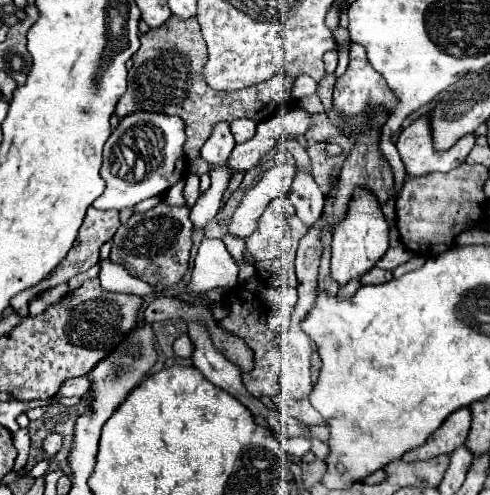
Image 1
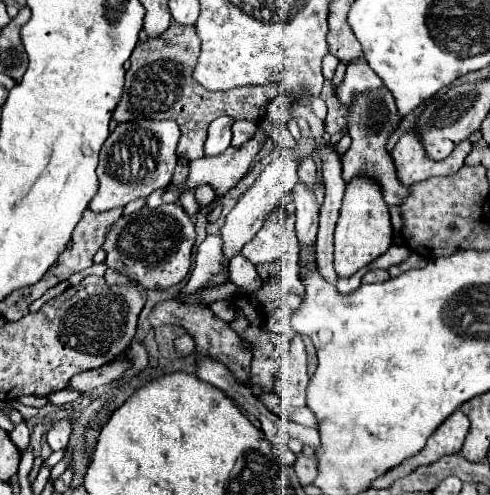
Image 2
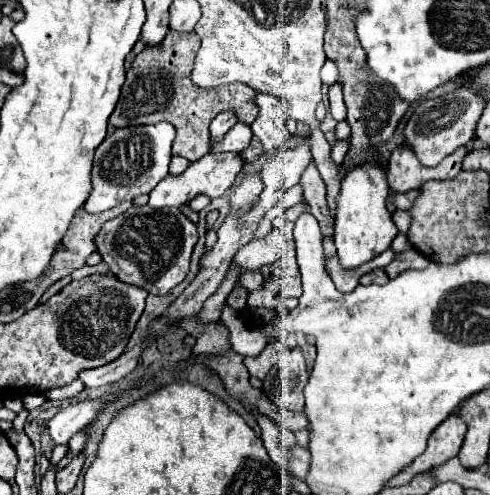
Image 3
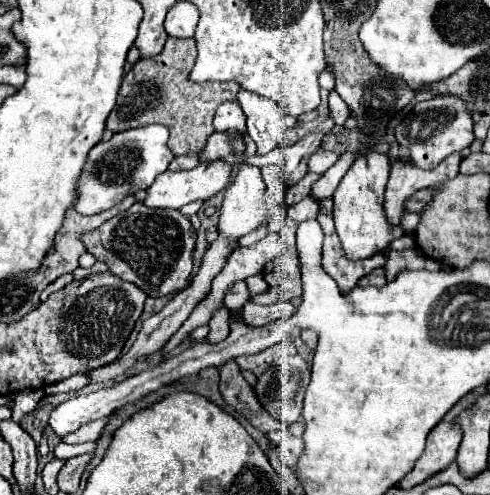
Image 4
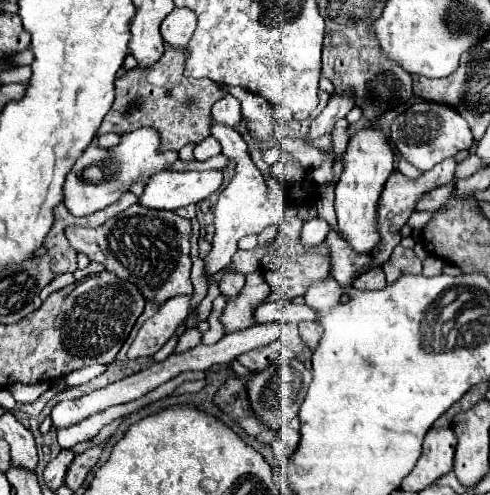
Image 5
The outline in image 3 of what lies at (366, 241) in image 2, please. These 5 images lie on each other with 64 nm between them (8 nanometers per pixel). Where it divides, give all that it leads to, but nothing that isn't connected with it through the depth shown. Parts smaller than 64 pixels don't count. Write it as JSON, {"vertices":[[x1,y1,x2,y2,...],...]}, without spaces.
{"vertices":[[368,160,364,164,358,164,358,168,352,168,344,176,340,194,336,198,336,234,334,234,342,266,356,268,390,248,392,240,398,234,398,228,394,226,386,210,386,196,388,196,386,170,378,162]]}

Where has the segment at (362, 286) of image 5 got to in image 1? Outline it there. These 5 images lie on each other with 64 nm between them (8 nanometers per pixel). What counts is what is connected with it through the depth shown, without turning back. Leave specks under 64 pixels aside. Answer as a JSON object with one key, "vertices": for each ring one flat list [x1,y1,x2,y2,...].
{"vertices":[[372,268,360,278,362,284,384,284,388,280,392,280,392,272,390,270,380,270,380,268]]}

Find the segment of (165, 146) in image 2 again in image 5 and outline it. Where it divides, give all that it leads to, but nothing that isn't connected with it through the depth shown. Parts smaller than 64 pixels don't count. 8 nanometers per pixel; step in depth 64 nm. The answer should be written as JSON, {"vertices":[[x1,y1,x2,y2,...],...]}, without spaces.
{"vertices":[[140,128,136,132,124,134,122,142,112,150,104,150,100,146,88,146,72,166,72,172,66,174,66,182,62,188,64,190,62,202,68,208,68,212,72,212,72,216,88,216,96,210,102,210,108,204,116,202,122,192,130,190,132,182,136,180,148,182,154,172,164,170,168,164,178,160,178,152,172,150,164,154,158,152,158,142,160,138,156,136,156,132,152,132,150,128]]}

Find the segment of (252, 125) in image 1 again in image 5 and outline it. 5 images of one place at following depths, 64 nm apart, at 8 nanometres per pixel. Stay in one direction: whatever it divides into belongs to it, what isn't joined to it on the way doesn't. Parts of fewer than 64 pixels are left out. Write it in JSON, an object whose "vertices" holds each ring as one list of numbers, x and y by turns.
{"vertices":[[208,136,208,138,202,140,200,144,196,144,196,148,194,148,194,158,196,158,196,160,208,160,208,158,220,154,220,152,222,152,220,144,218,144,212,136]]}

